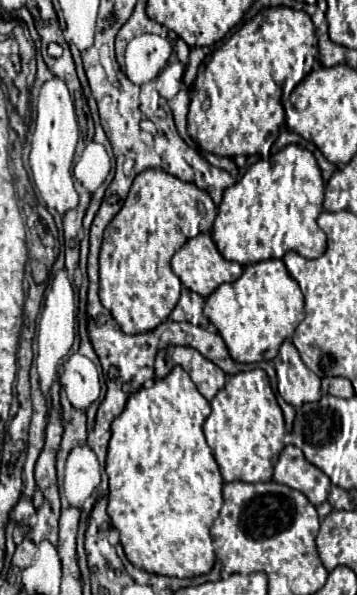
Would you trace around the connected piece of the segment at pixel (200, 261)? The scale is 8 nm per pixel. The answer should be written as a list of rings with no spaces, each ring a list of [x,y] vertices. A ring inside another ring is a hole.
[[[200,233],[194,239],[188,239],[188,243],[174,253],[174,257],[172,257],[172,271],[180,277],[184,287],[188,287],[190,291],[194,291],[194,293],[198,293],[202,297],[208,297],[222,283],[236,281],[242,275],[242,265],[224,259],[218,253],[212,235],[210,233]]]

